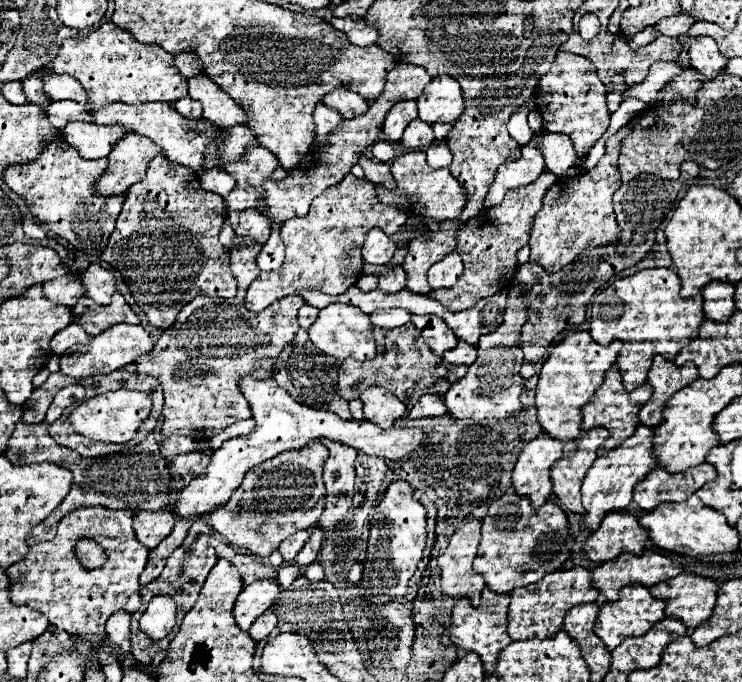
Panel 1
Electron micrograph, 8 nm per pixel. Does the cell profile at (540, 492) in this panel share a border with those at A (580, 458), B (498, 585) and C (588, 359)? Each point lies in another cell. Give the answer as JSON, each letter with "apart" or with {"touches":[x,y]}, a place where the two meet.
{"A":{"touches":[553,464]},"B":{"touches":[529,500]},"C":{"touches":[557,439]}}

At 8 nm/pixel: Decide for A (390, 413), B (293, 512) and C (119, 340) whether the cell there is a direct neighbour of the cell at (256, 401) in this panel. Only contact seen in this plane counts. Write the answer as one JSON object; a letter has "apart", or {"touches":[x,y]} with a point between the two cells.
{"A":{"touches":[377,424]},"B":{"touches":[240,484]},"C":"apart"}

